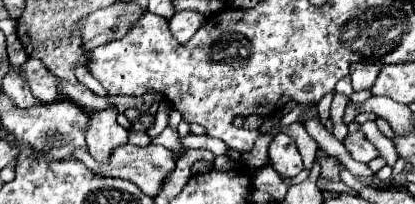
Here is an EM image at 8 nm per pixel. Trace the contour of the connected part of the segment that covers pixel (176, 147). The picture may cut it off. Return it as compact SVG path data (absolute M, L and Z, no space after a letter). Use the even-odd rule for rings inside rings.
M167 127L163 133L159 133L151 143L167 147L167 149L175 155L175 159L177 159L177 157L183 157L183 155L187 153L187 149L185 149L185 147L181 145L181 141L179 141L177 131L175 131L175 129L171 129L171 127Z

